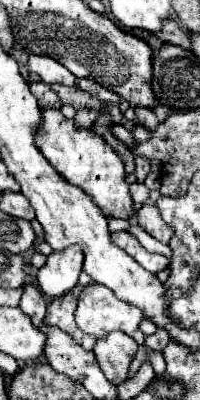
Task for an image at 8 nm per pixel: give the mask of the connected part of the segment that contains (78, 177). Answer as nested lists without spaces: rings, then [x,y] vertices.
[[[46,109],[42,111],[42,129],[36,139],[36,145],[68,183],[80,187],[94,199],[94,203],[102,209],[106,217],[132,219],[136,207],[128,191],[124,163],[102,137],[94,135],[94,131],[90,129],[78,131],[74,129],[72,119],[64,119],[58,109]]]

